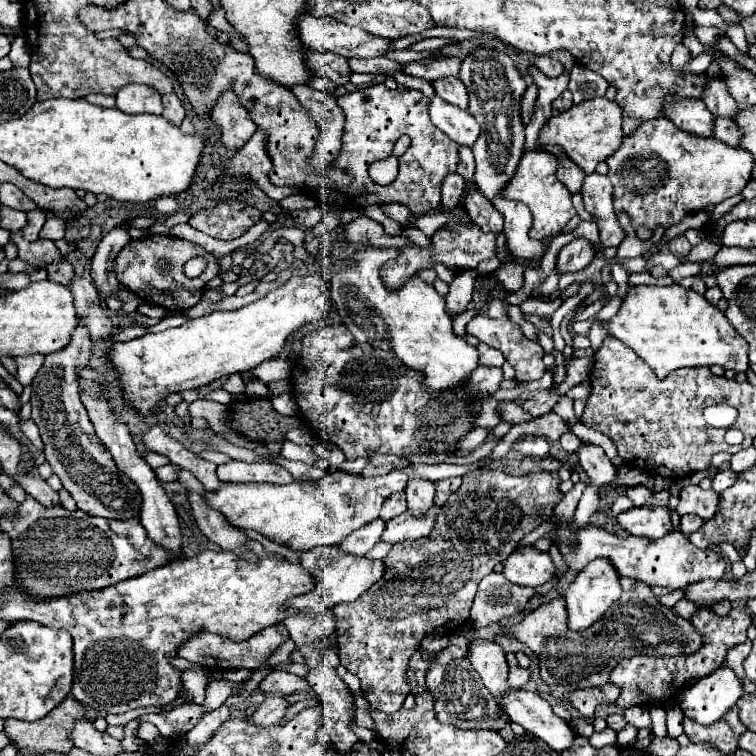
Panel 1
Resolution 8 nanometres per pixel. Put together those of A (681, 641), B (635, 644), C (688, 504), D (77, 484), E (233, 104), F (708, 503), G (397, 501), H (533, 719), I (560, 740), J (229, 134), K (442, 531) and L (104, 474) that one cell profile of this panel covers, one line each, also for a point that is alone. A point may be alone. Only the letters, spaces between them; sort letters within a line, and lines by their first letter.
A B
C F
D L
E J
G
H I
K

